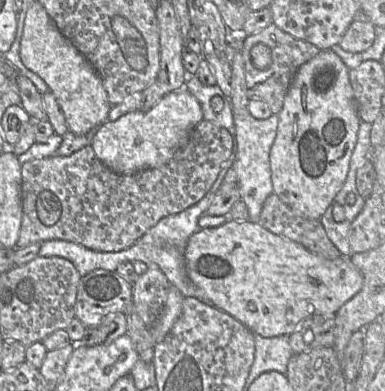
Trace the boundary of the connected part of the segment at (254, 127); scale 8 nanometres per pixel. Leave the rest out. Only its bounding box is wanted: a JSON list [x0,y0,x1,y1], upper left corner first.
[233,108,278,223]

